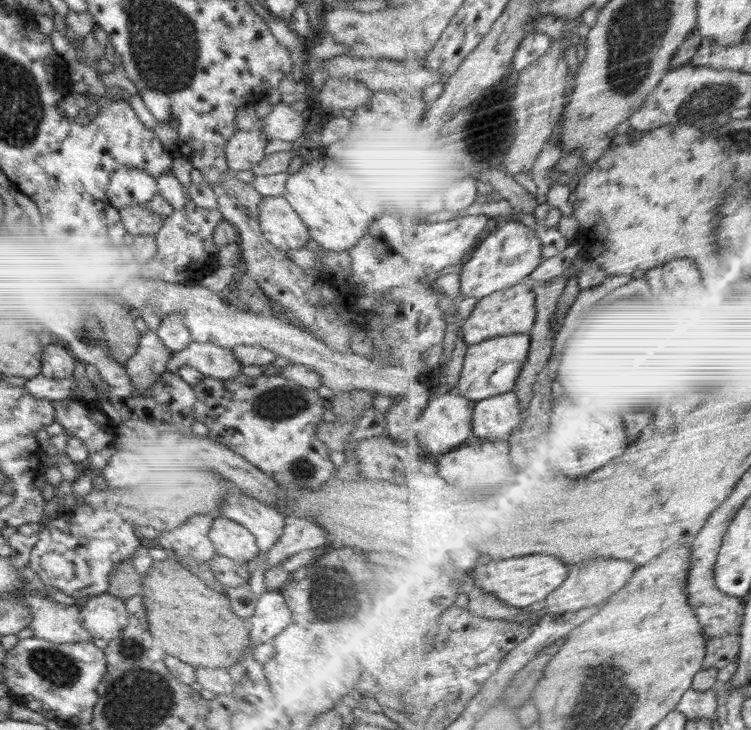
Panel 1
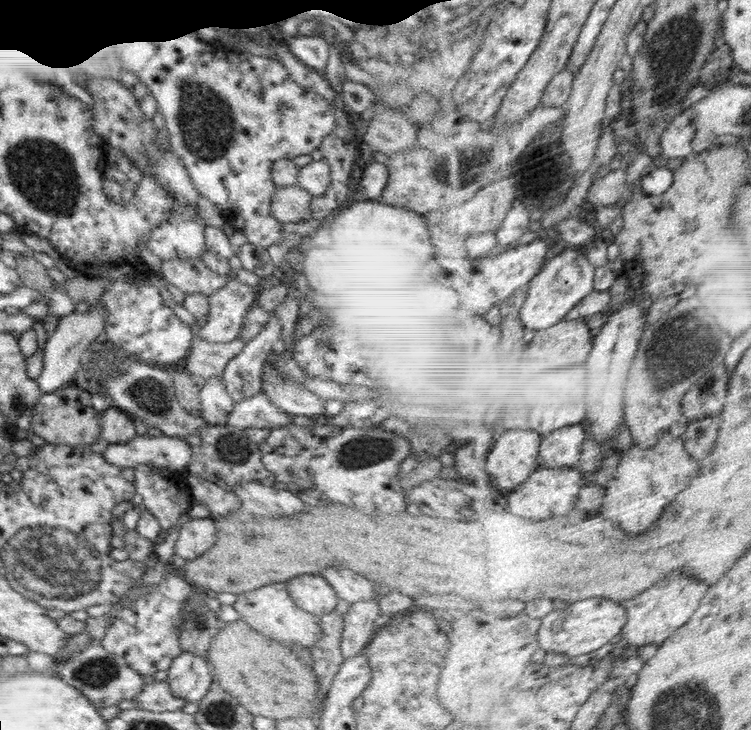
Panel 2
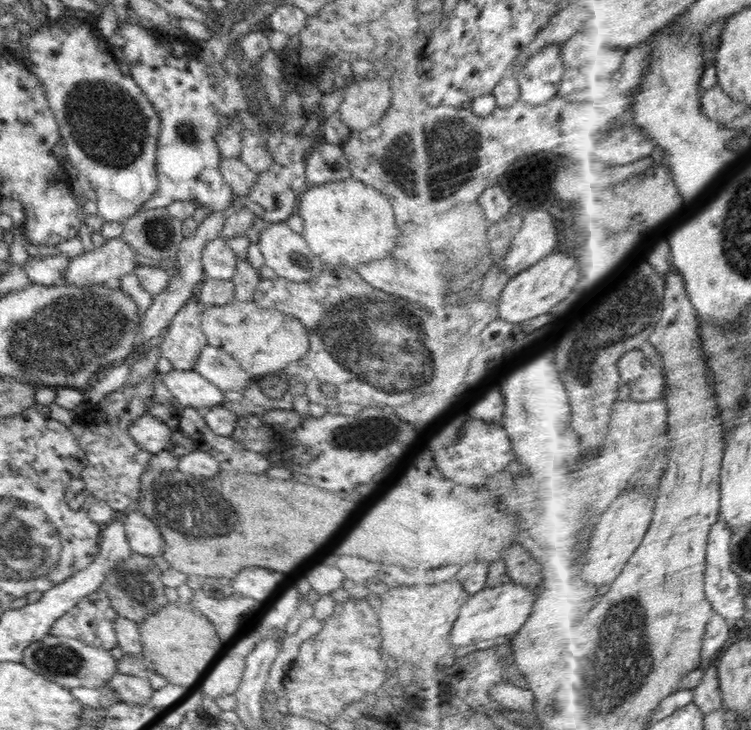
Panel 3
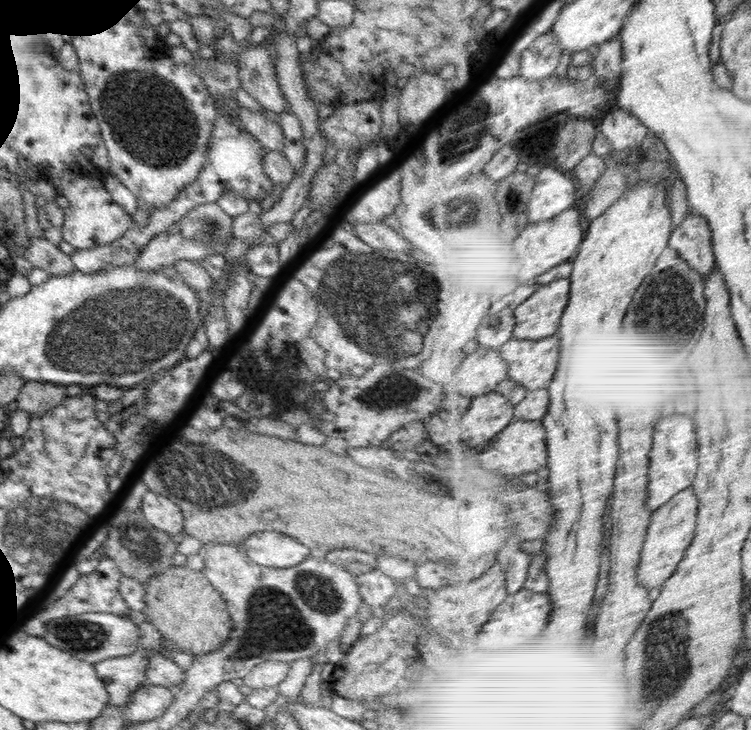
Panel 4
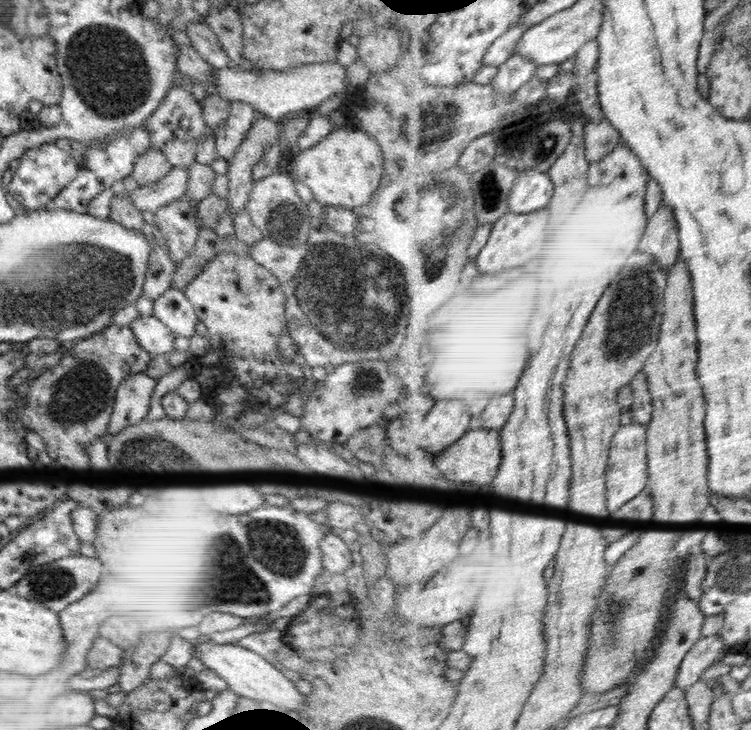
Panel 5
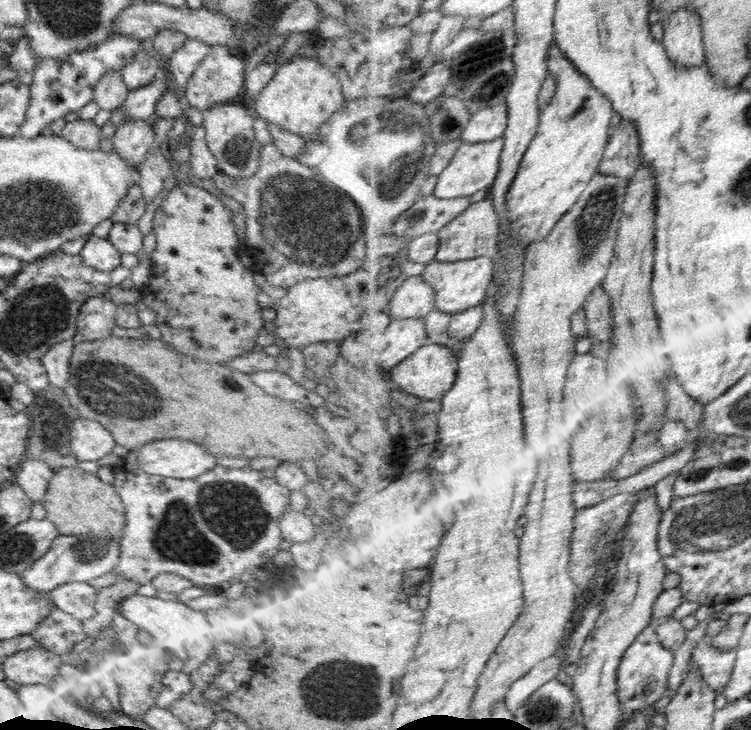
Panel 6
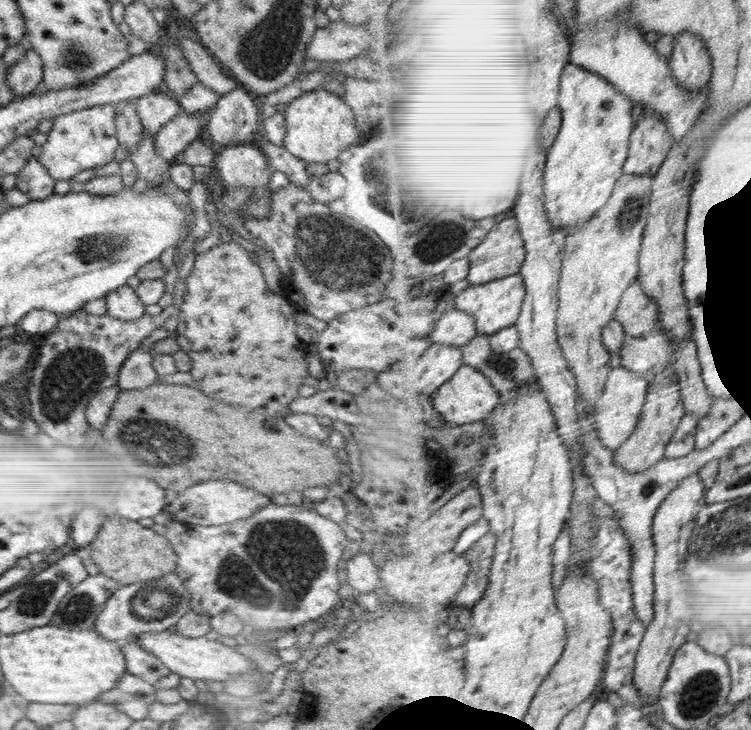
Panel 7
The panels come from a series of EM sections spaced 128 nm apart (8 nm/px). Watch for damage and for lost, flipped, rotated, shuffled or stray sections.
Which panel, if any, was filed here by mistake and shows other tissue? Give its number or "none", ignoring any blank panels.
none

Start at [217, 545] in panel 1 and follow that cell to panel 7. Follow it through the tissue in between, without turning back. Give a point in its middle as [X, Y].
[214, 503]

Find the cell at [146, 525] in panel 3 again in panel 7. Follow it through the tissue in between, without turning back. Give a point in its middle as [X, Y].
[139, 499]

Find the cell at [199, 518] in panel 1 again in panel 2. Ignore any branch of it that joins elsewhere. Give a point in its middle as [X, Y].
[270, 611]

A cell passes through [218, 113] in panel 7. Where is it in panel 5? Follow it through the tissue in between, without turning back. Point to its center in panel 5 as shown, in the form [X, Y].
[263, 133]

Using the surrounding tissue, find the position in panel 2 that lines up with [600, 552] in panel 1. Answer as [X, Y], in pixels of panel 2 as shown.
[670, 588]

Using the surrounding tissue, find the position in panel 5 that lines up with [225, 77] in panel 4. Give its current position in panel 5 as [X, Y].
[183, 33]

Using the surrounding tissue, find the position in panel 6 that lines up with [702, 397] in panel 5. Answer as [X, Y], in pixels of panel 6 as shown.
[660, 324]

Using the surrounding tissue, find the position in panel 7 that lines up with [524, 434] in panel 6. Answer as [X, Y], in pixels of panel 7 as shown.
[567, 448]

